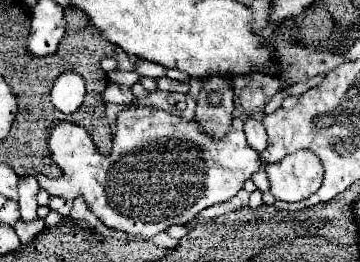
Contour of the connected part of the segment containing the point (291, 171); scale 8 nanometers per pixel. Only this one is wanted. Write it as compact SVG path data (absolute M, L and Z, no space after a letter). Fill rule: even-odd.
M131 105L131 107L125 107L123 111L119 111L119 113L117 113L117 133L113 135L113 149L111 149L111 153L107 155L107 159L105 159L105 157L99 153L99 149L97 149L95 141L91 139L91 133L87 133L87 129L85 129L85 127L81 127L81 147L77 147L77 123L73 123L73 125L71 125L71 123L57 123L57 125L53 127L53 131L51 131L51 137L49 137L49 151L51 151L51 159L53 159L53 161L55 161L55 163L57 163L57 165L63 169L63 175L65 175L65 171L69 171L69 167L75 167L75 177L73 177L73 175L71 175L71 177L61 177L61 179L59 179L59 187L43 187L43 189L47 189L51 195L57 195L57 197L63 197L63 199L75 199L75 197L83 197L83 199L85 199L85 203L87 203L87 207L89 207L89 209L91 209L91 211L93 211L93 213L95 213L95 215L97 215L97 217L103 221L103 225L107 225L107 227L111 227L111 229L117 229L117 231L123 231L123 233L129 233L129 235L135 235L135 237L141 237L141 239L149 239L149 237L153 237L153 235L157 235L157 233L163 233L163 231L167 231L171 225L185 225L185 223L189 223L189 221L191 221L191 219L193 219L193 217L195 217L199 211L203 211L205 207L211 207L211 205L215 205L215 203L223 203L223 201L231 199L231 197L233 197L233 195L237 195L237 191L243 187L243 181L247 181L247 179L249 179L249 177L251 177L255 171L259 171L259 169L265 169L265 171L267 171L267 175L269 175L269 181L271 181L271 193L273 193L277 199L281 199L281 201L301 201L301 199L307 199L309 195L313 195L313 193L315 193L315 191L321 187L321 179L323 179L321 161L317 159L317 155L313 155L313 151L305 151L305 149L301 149L301 151L297 151L297 153L291 153L291 155L287 155L283 161L279 161L279 163L275 163L275 165L261 165L261 163L259 163L259 153L247 145L247 139L245 139L245 133L243 133L243 121L241 121L239 117L235 117L235 119L233 119L233 123L231 123L231 129L229 129L229 133L227 133L223 139L213 139L211 135L207 135L207 133L201 129L201 125L199 125L197 121L187 121L187 119L181 119L181 117L177 117L177 115L173 115L173 113L167 113L167 111L163 111L163 109L145 107L145 105ZM79 153L81 153L81 155L85 155L85 163L81 163L81 161L79 161Z

